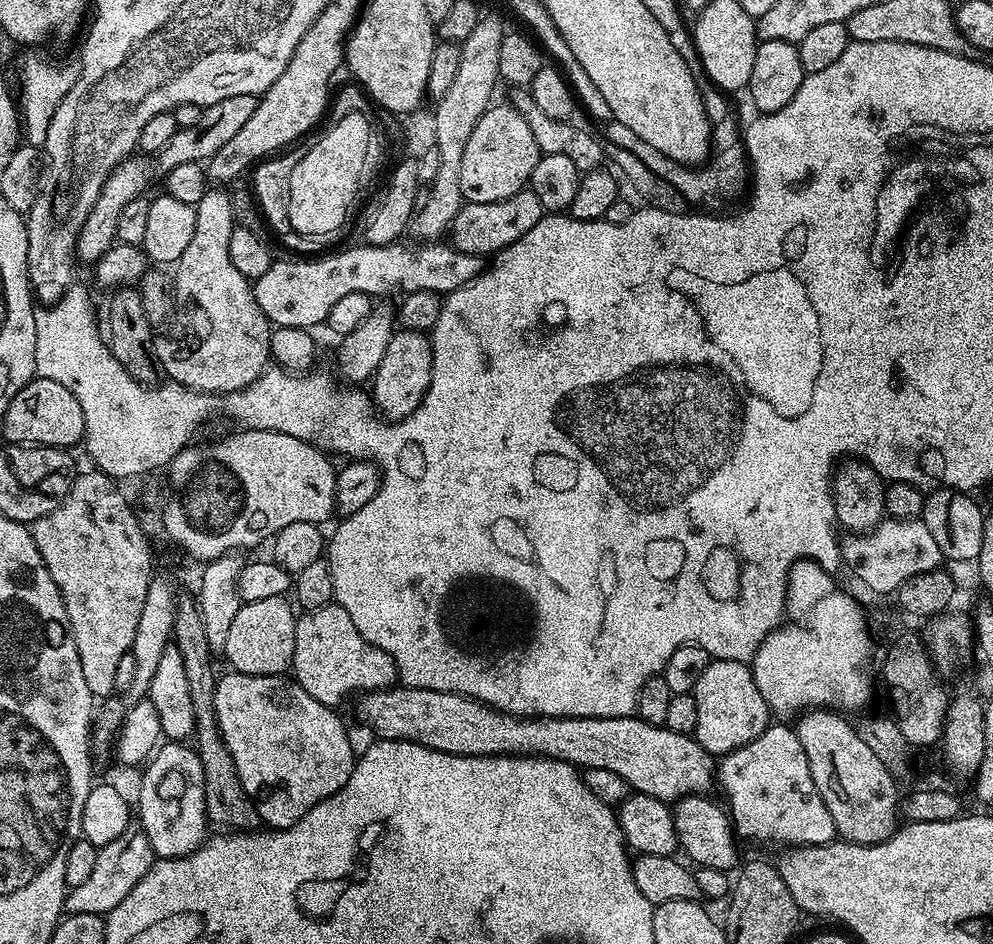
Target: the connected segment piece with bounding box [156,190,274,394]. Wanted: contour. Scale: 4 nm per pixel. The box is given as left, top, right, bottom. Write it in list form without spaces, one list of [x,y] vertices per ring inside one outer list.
[[[210,190],[202,198],[202,202],[198,202],[194,207],[196,210],[194,238],[190,238],[190,246],[186,246],[182,258],[174,265],[178,324],[180,320],[184,333],[172,337],[157,335],[156,353],[160,365],[164,367],[164,375],[171,383],[181,384],[195,392],[209,394],[241,392],[269,367],[269,348],[274,328],[258,306],[253,285],[245,276],[238,274],[234,262],[230,262],[230,234],[234,221],[227,191]]]

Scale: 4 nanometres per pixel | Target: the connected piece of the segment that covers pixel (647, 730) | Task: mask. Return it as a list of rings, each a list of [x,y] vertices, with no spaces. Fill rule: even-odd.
[[[407,686],[366,692],[356,702],[356,712],[360,715],[361,722],[369,724],[380,735],[377,737],[388,742],[420,744],[424,748],[445,752],[451,756],[548,756],[552,760],[565,760],[581,770],[605,768],[614,770],[614,774],[626,778],[629,789],[665,802],[675,802],[681,796],[707,793],[708,787],[711,784],[713,787],[714,784],[714,758],[695,738],[674,734],[674,730],[641,720],[635,714],[618,718],[511,716],[509,712],[499,712],[497,708],[472,700],[469,696]]]

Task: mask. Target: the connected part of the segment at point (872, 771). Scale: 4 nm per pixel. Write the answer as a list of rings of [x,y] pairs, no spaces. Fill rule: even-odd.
[[[809,710],[795,721],[794,731],[798,742],[802,742],[802,750],[806,750],[810,778],[814,778],[814,786],[818,786],[822,802],[826,802],[826,810],[830,810],[830,818],[834,818],[837,837],[849,844],[880,844],[891,838],[898,827],[898,780],[878,759],[878,754],[874,754],[874,750],[870,750],[870,746],[858,738],[853,721],[846,719],[835,710]]]

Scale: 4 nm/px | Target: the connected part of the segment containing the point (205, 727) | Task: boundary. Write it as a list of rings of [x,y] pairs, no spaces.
[[[181,597],[177,601],[175,622],[173,626],[174,643],[182,654],[182,666],[186,670],[186,682],[190,685],[190,702],[194,702],[196,730],[194,747],[204,767],[204,814],[207,823],[217,824],[217,829],[233,832],[250,832],[261,827],[262,821],[254,802],[242,790],[234,758],[226,750],[226,742],[220,733],[218,718],[214,710],[214,694],[218,672],[212,669],[214,653],[208,644],[206,630],[202,627],[199,605],[195,599]]]

